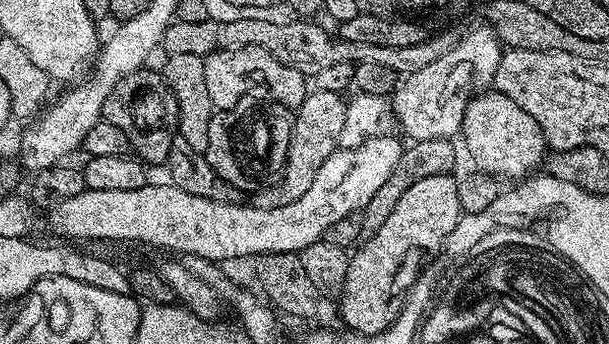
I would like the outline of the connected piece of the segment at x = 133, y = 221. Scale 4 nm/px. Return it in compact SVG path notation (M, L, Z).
M379 133L373 135L368 141L364 141L364 145L356 145L355 147L344 147L333 151L330 156L324 161L324 165L320 165L320 173L316 173L316 178L313 179L311 187L304 192L304 197L296 197L296 201L292 201L292 205L284 205L276 209L260 209L253 205L241 207L238 201L221 203L220 201L212 201L204 197L192 197L192 193L184 193L184 189L173 185L147 185L140 189L87 189L76 193L76 197L68 197L67 199L59 199L53 204L54 207L50 211L50 223L54 226L54 231L58 235L63 235L63 240L78 241L74 239L107 239L110 243L118 243L121 239L127 239L130 243L151 243L154 247L163 247L166 251L183 251L186 257L195 259L209 259L211 261L223 261L222 259L242 259L245 255L249 257L257 257L260 255L271 255L272 253L284 253L285 251L297 253L305 249L308 245L319 242L325 236L328 225L336 225L336 221L340 221L340 217L348 217L348 213L356 213L362 211L363 207L368 205L376 194L376 189L383 185L384 181L392 174L392 169L396 168L397 162L404 150L404 143L398 139L393 139L387 133Z

